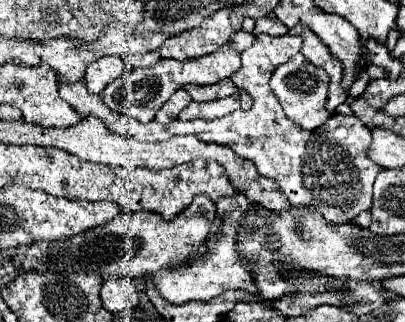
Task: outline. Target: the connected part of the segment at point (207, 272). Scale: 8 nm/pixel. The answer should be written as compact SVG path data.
M236 192L232 198L222 198L216 202L218 206L218 214L216 220L212 224L212 232L208 236L208 260L196 260L196 264L188 264L188 268L180 268L180 270L164 270L164 272L154 272L152 280L156 284L156 288L160 290L160 294L174 302L188 302L188 300L210 300L220 296L226 290L244 290L248 294L256 294L256 282L254 282L254 272L244 268L244 262L240 260L238 252L236 252L236 238L238 238L238 228L240 222L244 218L244 212L250 208L256 208L266 222L270 220L270 212L266 208L262 208L260 204L248 200L244 194Z

